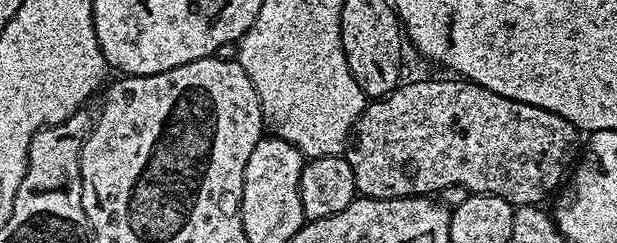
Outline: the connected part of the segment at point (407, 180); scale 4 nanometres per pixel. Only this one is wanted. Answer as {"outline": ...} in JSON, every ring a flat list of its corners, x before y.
{"outline":[[451,77,452,79,420,79,417,83,401,82,396,90,385,95,382,99,369,102,356,121,356,126,350,132,346,158,350,169,354,173,357,192,369,199,405,199,408,195,431,196,433,193,443,192,445,187,464,187,469,193,482,195,497,195,513,205,540,205,548,194,561,186,570,164,573,162,572,154,577,154,576,135,578,128,570,121,566,121,558,113,550,113,541,107,526,105,522,101,514,101,510,97,502,97,485,87,479,87,476,83,469,83,463,77]]}

